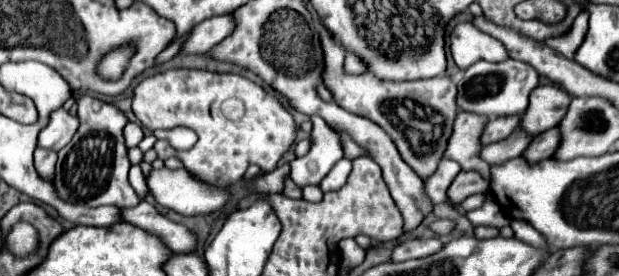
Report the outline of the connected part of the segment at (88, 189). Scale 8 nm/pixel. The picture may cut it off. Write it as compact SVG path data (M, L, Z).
M90 95L80 97L76 105L80 127L72 141L62 151L58 151L56 175L52 179L58 197L62 197L62 201L66 203L88 207L116 205L118 209L126 209L138 205L140 199L128 183L130 161L122 137L122 129L128 123L128 119L114 105Z

